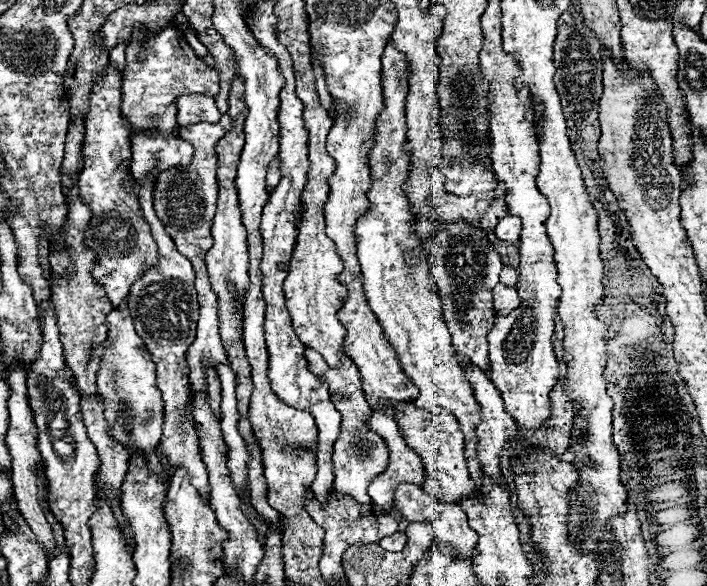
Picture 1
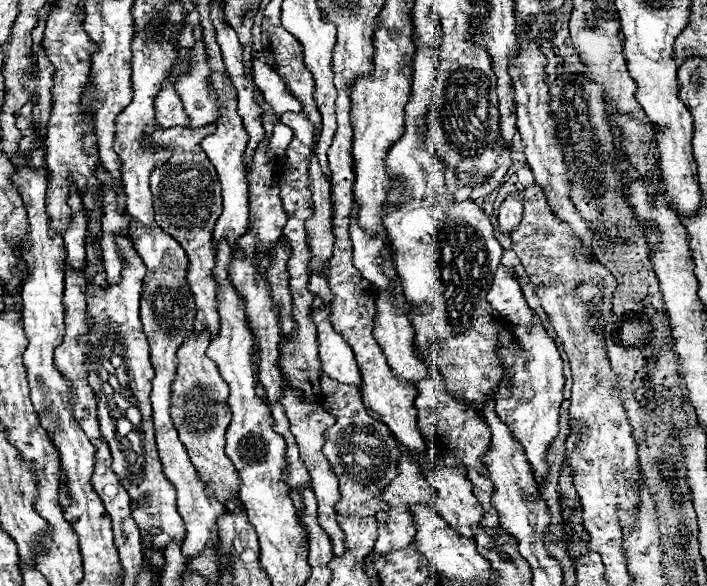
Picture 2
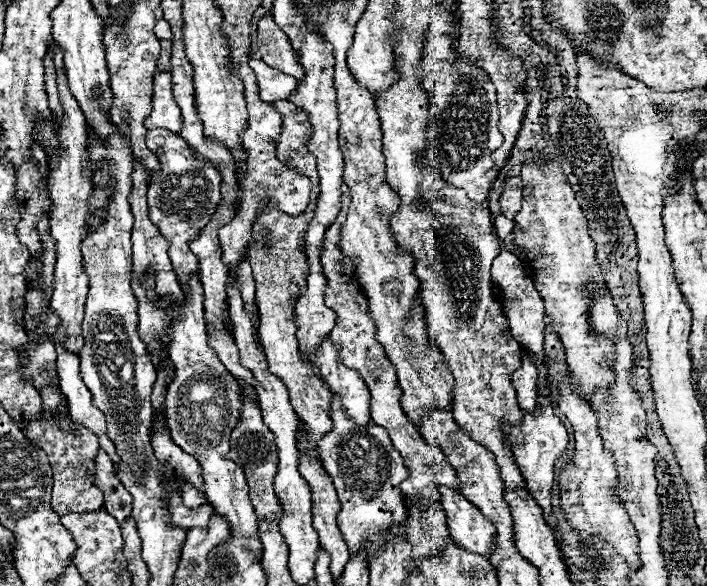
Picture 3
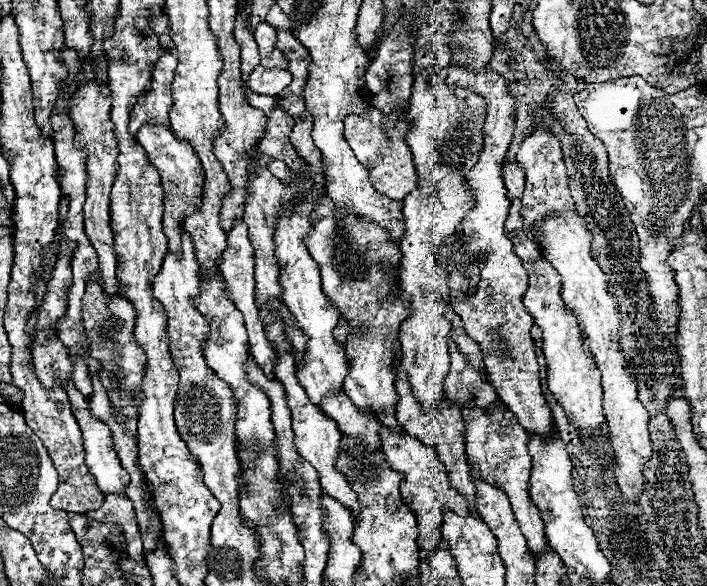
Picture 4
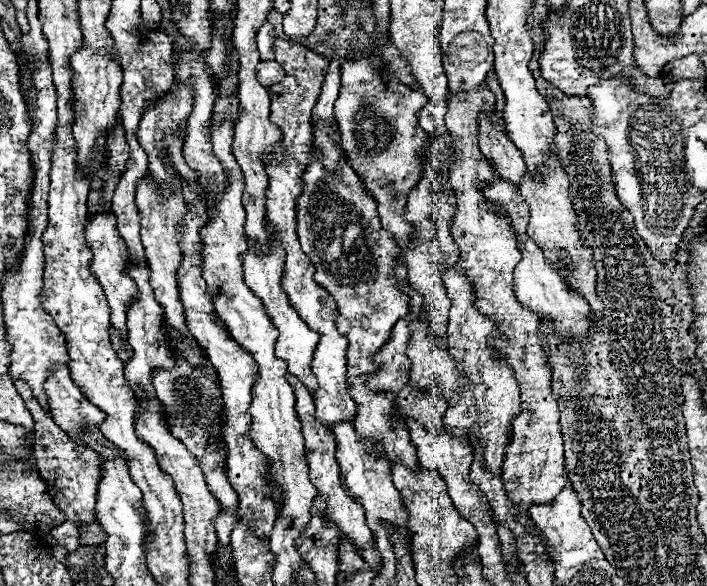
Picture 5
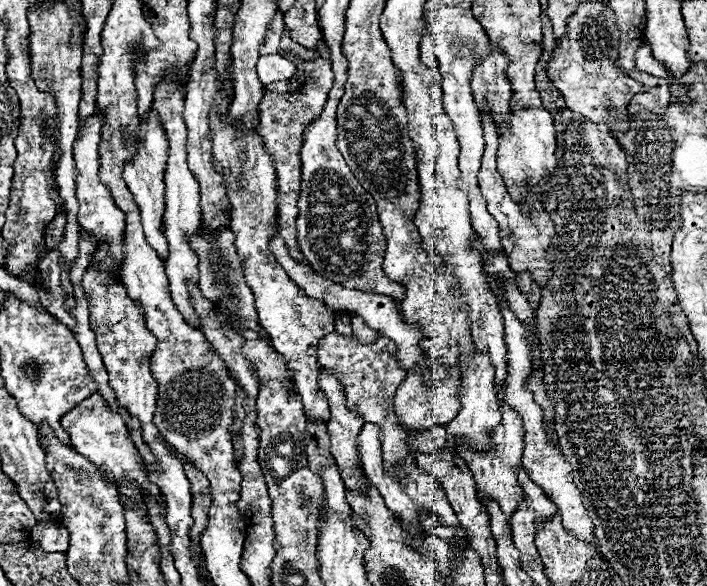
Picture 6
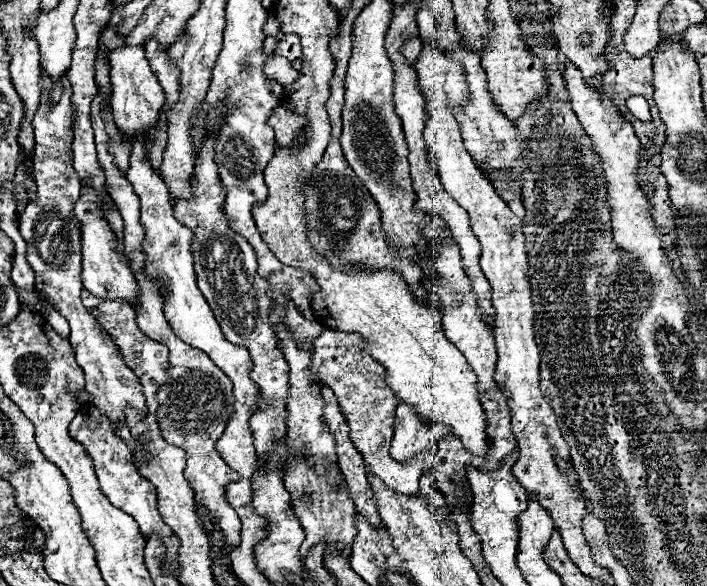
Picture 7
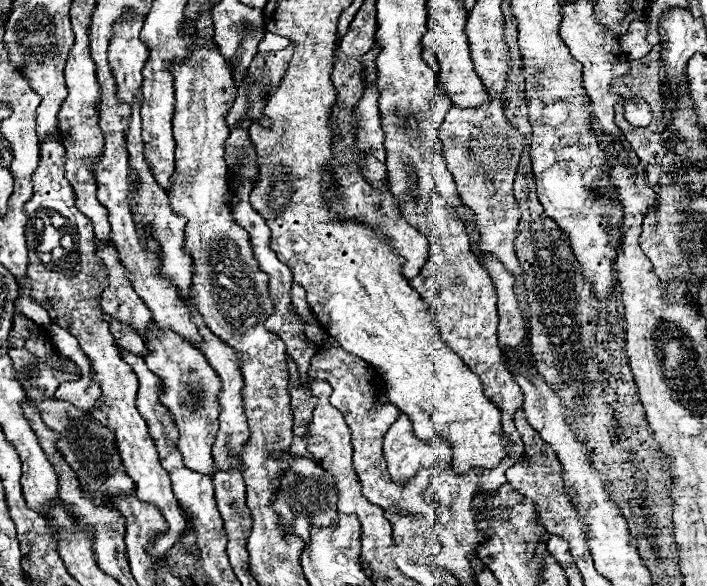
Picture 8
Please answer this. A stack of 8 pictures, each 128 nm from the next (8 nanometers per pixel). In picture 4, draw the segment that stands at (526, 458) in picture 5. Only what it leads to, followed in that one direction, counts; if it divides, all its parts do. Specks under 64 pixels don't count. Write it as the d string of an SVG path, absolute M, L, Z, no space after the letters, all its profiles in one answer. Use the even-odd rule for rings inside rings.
M450 66L446 84L468 88L470 92L476 92L478 96L482 96L486 102L486 122L482 126L484 148L478 156L478 164L474 164L474 168L466 174L468 186L472 188L474 206L458 224L458 230L464 242L464 252L478 256L480 260L478 264L480 280L476 284L476 292L468 296L470 278L466 278L462 270L454 270L450 274L452 310L462 318L466 334L480 344L488 380L496 388L500 400L508 406L508 410L512 410L518 416L518 422L526 428L528 434L538 434L544 440L552 440L554 418L542 394L534 340L530 336L534 318L526 312L522 304L522 296L526 292L526 270L522 266L522 260L514 254L512 240L506 236L506 230L504 230L510 200L506 198L500 166L506 158L506 152L514 134L514 116L516 116L514 100L512 96L508 96L508 80L488 68L480 72L472 72L466 68ZM506 346L510 352L502 354Z

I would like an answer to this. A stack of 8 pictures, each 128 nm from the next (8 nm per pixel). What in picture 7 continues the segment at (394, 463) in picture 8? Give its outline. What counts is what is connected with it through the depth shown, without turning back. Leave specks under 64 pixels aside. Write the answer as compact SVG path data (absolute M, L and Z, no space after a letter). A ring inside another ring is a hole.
M398 404L390 456L396 462L408 462L416 454L432 450L448 434L450 434L448 426L424 422L416 416L412 406Z

